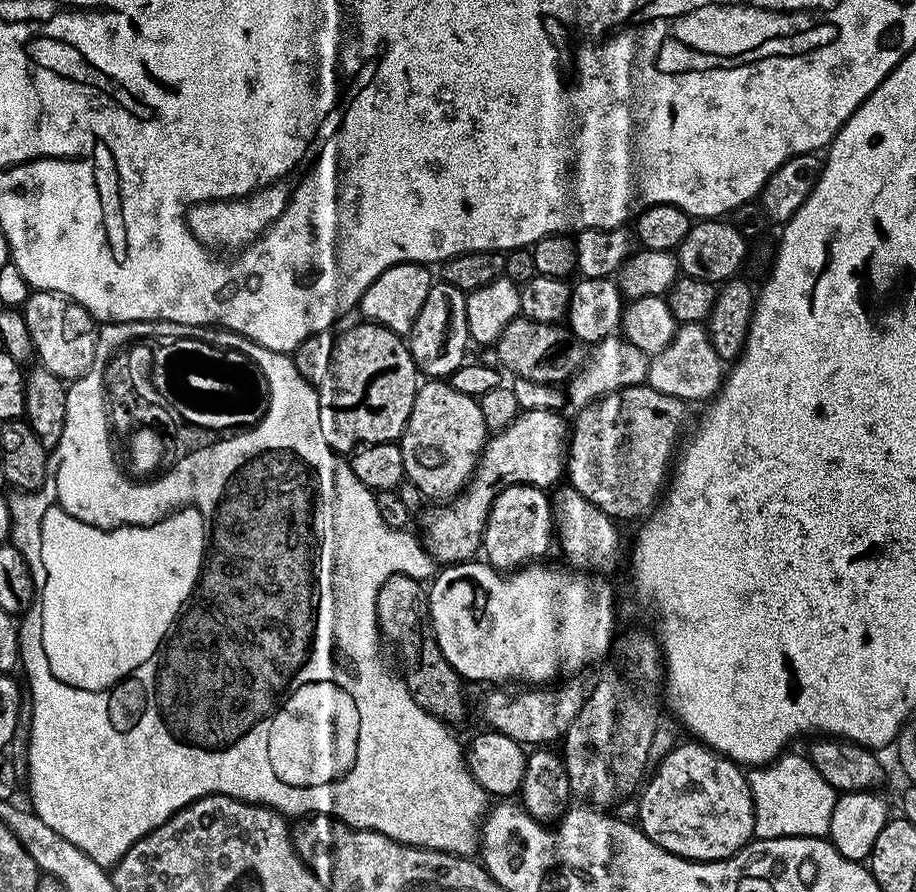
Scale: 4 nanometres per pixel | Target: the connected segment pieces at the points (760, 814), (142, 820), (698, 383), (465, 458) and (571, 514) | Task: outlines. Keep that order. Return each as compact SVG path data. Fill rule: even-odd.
M781 754L771 764L753 767L747 773L748 785L754 802L755 839L777 840L787 836L827 837L830 814L834 814L836 789L814 770L807 755Z
M139 320L129 324L108 322L99 329L93 364L84 374L71 381L67 385L67 389L66 426L62 426L62 438L58 438L55 448L48 453L49 467L44 475L44 485L35 490L25 491L23 494L16 494L16 497L13 495L10 500L12 506L11 543L21 550L31 547L34 535L32 528L39 520L38 534L42 538L42 562L39 567L44 571L44 584L42 580L42 585L38 590L38 606L36 606L36 620L42 620L42 624L36 624L36 628L32 628L32 632L36 632L36 636L42 636L42 644L20 644L22 672L28 675L26 692L30 697L30 712L32 708L32 733L28 736L28 792L32 795L31 811L38 818L42 818L42 822L46 822L46 826L50 826L50 830L58 830L58 834L62 834L62 838L66 838L66 842L74 842L74 846L78 846L78 850L82 850L94 862L107 870L117 864L123 855L147 832L154 831L178 809L194 803L195 800L201 800L203 796L213 794L230 796L233 800L245 800L248 804L263 804L292 818L303 818L309 814L331 816L344 824L349 824L352 828L367 828L369 832L389 836L391 840L397 840L400 844L409 844L412 848L432 848L436 852L450 852L454 856L471 857L477 851L480 843L480 829L490 808L490 796L468 769L465 757L462 755L462 744L460 748L455 734L448 729L451 727L446 726L445 721L440 717L431 716L426 709L418 706L415 698L408 693L408 687L404 685L403 679L397 673L395 676L384 665L384 660L380 657L382 632L378 627L376 610L378 590L382 586L382 582L386 582L391 576L416 576L419 568L423 566L424 560L429 559L428 550L417 537L415 540L410 533L403 532L400 528L391 528L384 521L384 516L380 513L379 506L376 505L377 497L372 489L367 488L356 477L352 465L347 459L338 459L337 453L333 452L331 446L326 442L326 438L322 438L322 426L318 422L316 388L307 384L298 374L295 359L287 352L275 352L236 332L229 332L215 326L203 324L190 326L165 320ZM112 356L124 357L121 358L120 364L116 364L116 360ZM132 356L144 356L144 372L142 369L136 368L136 360ZM171 512L176 512L176 517L172 522L164 520ZM204 538L208 538L206 544L210 544L210 546L206 548L206 558L202 560L202 572L208 572L208 574L204 574L204 576L200 574L200 578L212 578L212 582L204 582L208 586L200 586L202 582L194 580L194 574L198 568L198 548L202 548ZM192 580L194 580L192 592L186 594ZM210 588L214 588L214 590L220 588L220 590L216 594L210 594L210 592L200 594L200 590L210 590Z
M703 323L680 324L671 342L649 359L646 383L662 394L670 394L670 398L708 402L720 391L725 375L726 364L715 353L707 327Z
M425 379L416 389L410 418L398 441L404 475L429 501L447 501L471 480L489 435L477 397L454 390L443 379Z
M567 482L561 483L551 493L550 499L554 536L558 541L558 548L560 544L565 558L569 560L567 563L576 570L597 568L600 572L610 571L620 556L620 532L616 529L619 528L617 521L598 510L598 506L594 506L586 498L582 498L582 494L578 494L578 490L574 490Z

